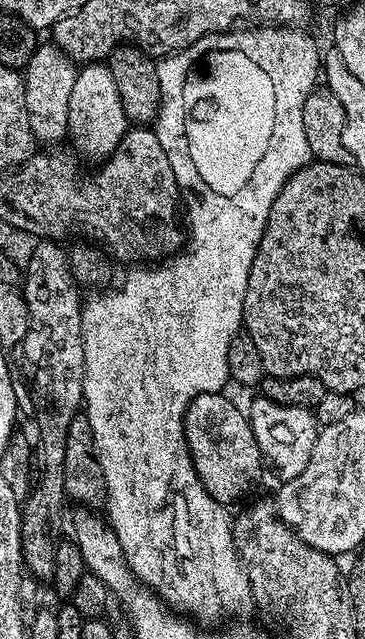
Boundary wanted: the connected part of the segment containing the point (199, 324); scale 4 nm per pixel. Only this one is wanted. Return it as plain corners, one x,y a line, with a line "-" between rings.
257,25
252,29
254,31
230,29
220,33
206,35
205,38
200,39
197,43
192,43
191,46
185,47
182,51
166,54
164,58
162,58
165,60
160,60
160,62
157,63
157,76
159,77
159,85
161,86
161,108
157,110
155,130
159,137
159,145
163,145
163,153
167,153
167,161
171,165
173,175
177,179
180,190
182,192
194,191
194,193
197,194
197,212
189,219
189,251
183,252
182,255
175,256
174,259
167,260
166,263
159,264
158,267
145,267
149,265
138,266
141,268
139,268
138,271
131,272
130,275
122,281
121,287
114,286
112,289
102,290
100,292
102,295
95,295
99,293
90,294
93,296
91,296
90,299
88,296
88,298
84,300
81,309
81,336
85,342
85,394
83,396
83,414
89,418
95,454
99,461
99,465
103,469
103,477
105,478
105,490
103,495
106,500
109,498
109,515
107,514
107,522
109,526
112,527
115,537
119,537
119,545
123,549
125,560
127,561
130,571
133,572
134,580
152,591
162,603
168,605
172,610
178,613
184,613
194,620
202,619
205,623
213,623
216,619
223,618
224,615
241,615
248,607
252,608
254,606
253,590
249,584
245,566
241,564
241,559
237,556
237,550
233,544
233,519
231,518
231,515
228,515
228,513
225,512
228,511
226,504
215,501
215,497
211,497
211,493
207,493
207,489
203,489
203,481
199,481
199,477
193,468
191,455
185,444
185,411
191,405
191,401
195,397
199,397
203,393
224,392
226,390
225,383
228,384
230,382
229,370
227,369
227,348
231,345
231,337
235,337
237,332
242,330
243,327
243,301
245,300
245,291
247,289
247,277
251,273
251,265
255,261
255,253
257,252
259,241
265,232
265,226
267,225
269,214
271,213
271,205
275,201
279,189
283,189
285,182
287,182
298,169
310,162
311,159
309,146
307,145
307,133
303,129
303,105
307,101
309,92
318,86
319,72
323,67
322,56
319,54
319,51
317,55
317,47
313,44
312,37
309,36
307,32
301,31
305,29
298,29
293,25

